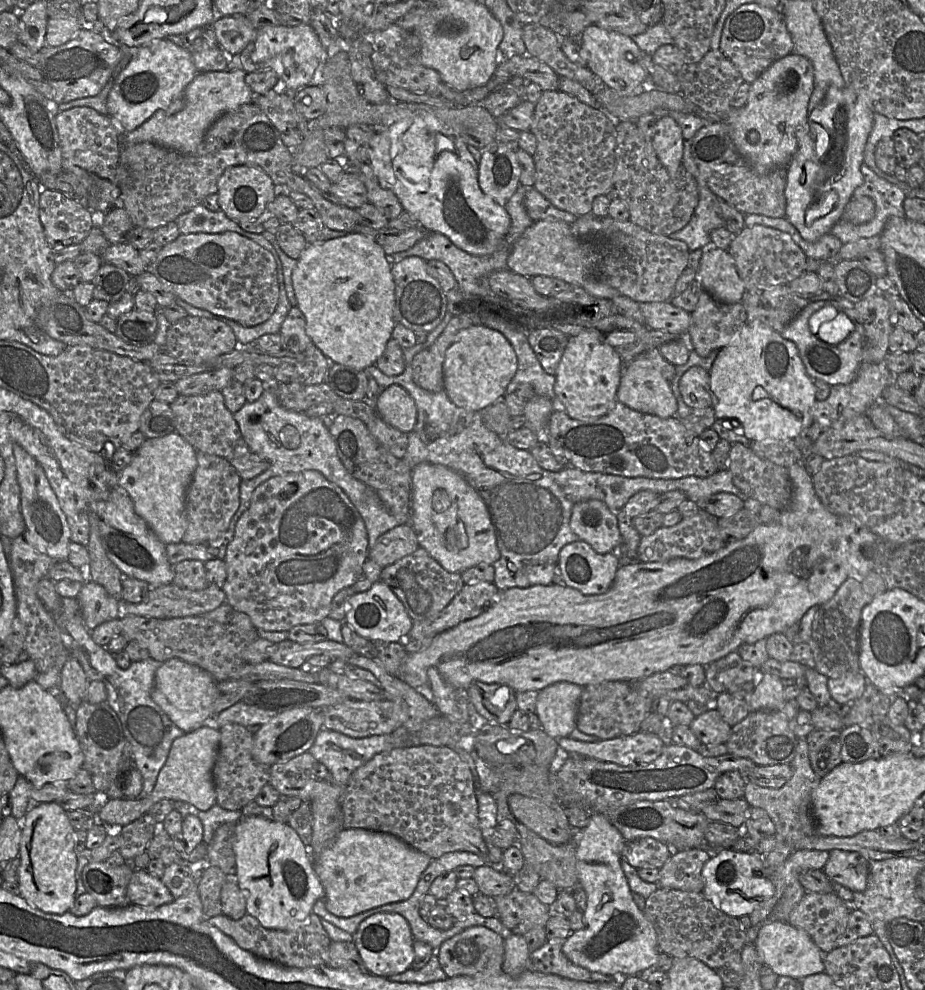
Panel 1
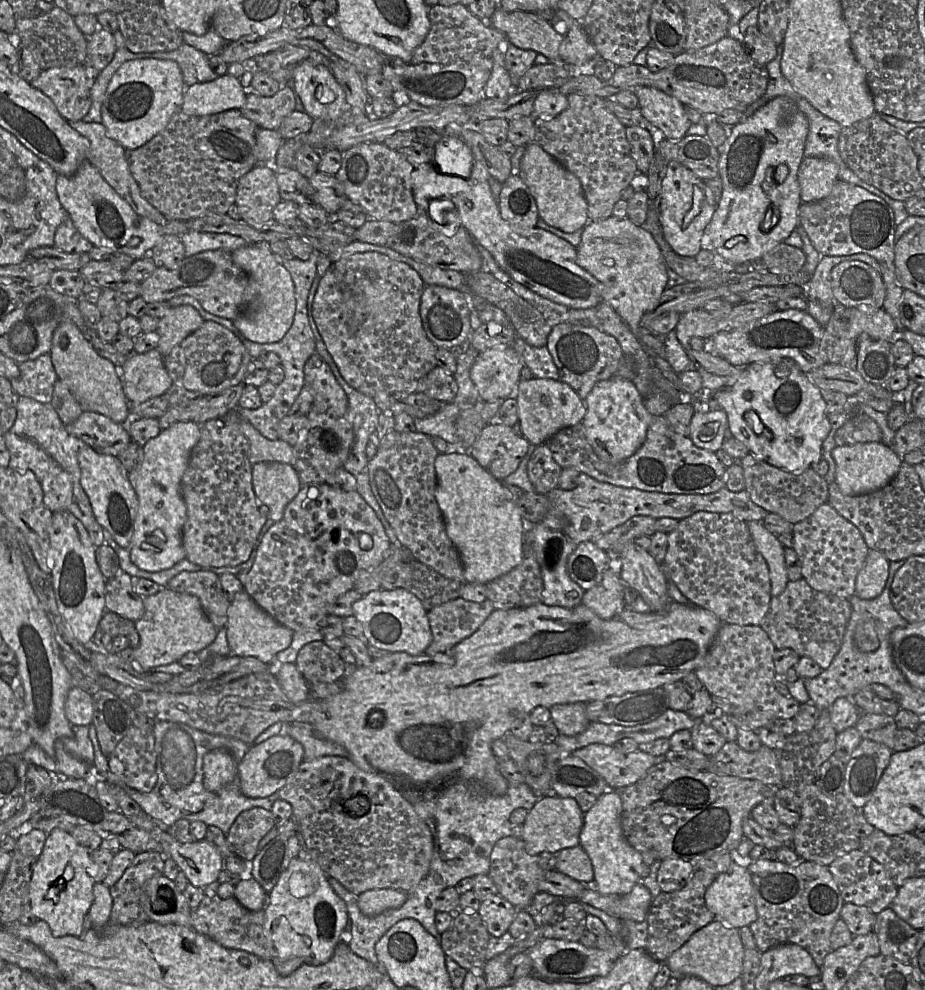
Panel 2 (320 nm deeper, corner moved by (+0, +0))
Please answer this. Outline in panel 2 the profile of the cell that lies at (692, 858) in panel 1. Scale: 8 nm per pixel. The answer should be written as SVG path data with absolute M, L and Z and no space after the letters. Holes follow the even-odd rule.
M695 870L687 884L673 892L661 891L651 902L646 918L648 937L646 951L657 961L664 962L683 946L699 929L715 920L705 902L705 892L718 874Z

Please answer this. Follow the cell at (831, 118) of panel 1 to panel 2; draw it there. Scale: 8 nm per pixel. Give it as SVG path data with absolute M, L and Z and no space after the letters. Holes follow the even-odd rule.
M805 157L798 169L801 201L809 203L827 197L838 175L836 163L820 157Z

